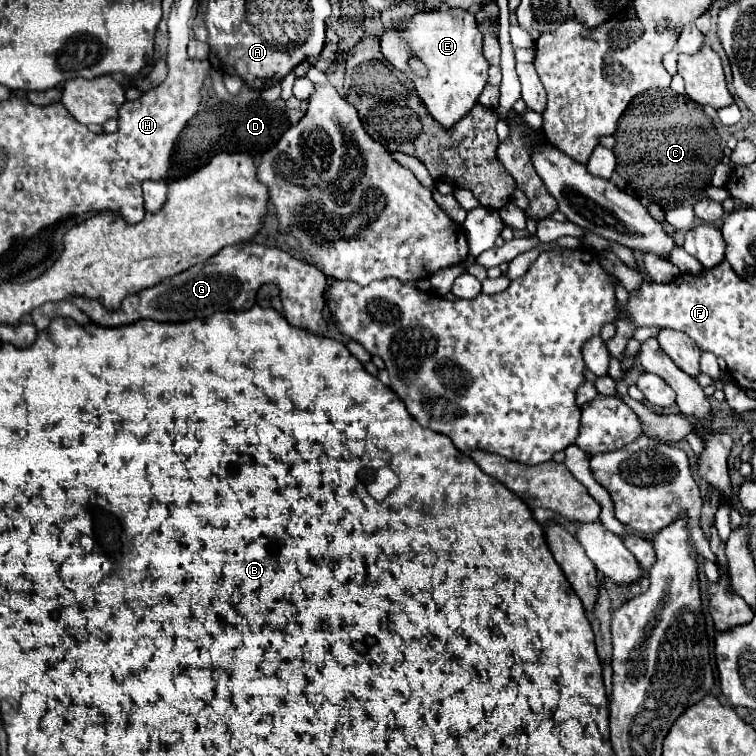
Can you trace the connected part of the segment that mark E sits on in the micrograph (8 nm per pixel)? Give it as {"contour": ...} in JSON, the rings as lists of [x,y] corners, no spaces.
{"contour":[[[440,9],[414,15],[414,19],[408,23],[406,37],[414,53],[426,63],[430,71],[428,79],[424,81],[422,77],[410,77],[416,85],[416,93],[426,105],[428,113],[448,129],[472,109],[484,85],[488,83],[490,65],[482,53],[484,33],[470,11]]]}

